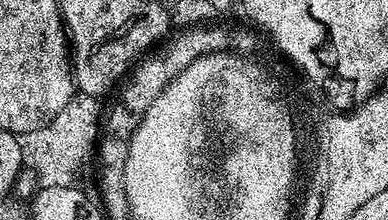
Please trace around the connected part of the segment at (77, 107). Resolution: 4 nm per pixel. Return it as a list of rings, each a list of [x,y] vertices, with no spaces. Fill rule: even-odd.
[[[75,92],[48,126],[20,137],[22,164],[36,175],[42,187],[62,188],[75,184],[74,175],[79,173],[84,159],[93,156],[97,144],[102,120],[100,103],[97,96]]]

